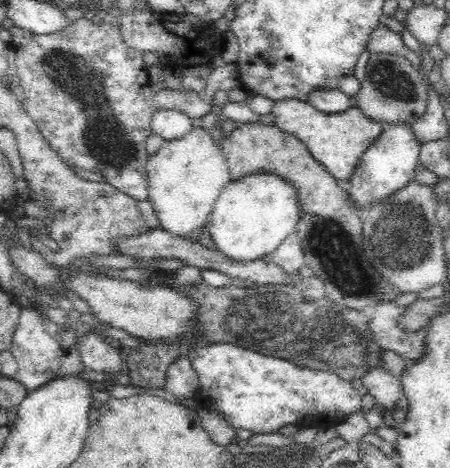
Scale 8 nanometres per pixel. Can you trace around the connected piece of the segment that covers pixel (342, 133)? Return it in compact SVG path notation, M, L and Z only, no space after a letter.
M281 99L281 101L276 101L273 104L271 112L276 119L274 125L281 129L281 131L300 139L309 150L309 153L331 175L335 176L335 179L339 179L339 181L349 181L349 177L351 177L351 173L353 173L359 158L383 131L379 122L365 117L357 106L347 107L345 110L337 113L325 113L319 111L307 101L301 101L300 99Z

